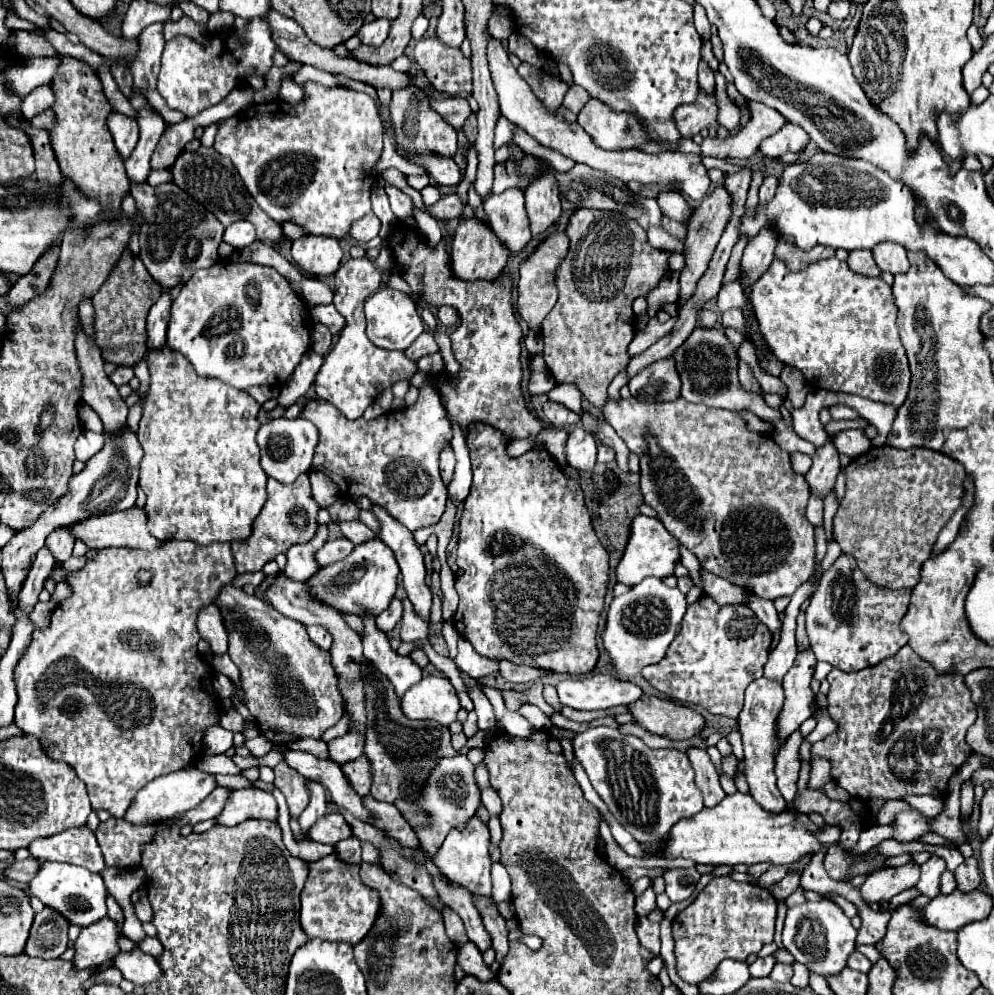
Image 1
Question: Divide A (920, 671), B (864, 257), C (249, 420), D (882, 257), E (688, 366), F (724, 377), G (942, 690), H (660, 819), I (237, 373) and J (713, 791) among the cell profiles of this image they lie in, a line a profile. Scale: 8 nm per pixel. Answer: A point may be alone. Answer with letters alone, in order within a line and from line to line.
A G
B
C
D
E F
H
I
J

